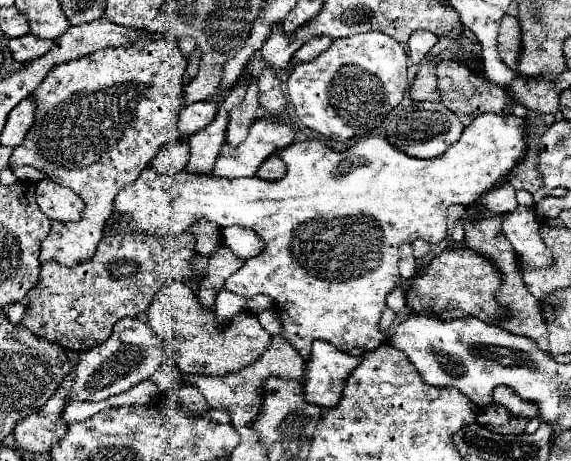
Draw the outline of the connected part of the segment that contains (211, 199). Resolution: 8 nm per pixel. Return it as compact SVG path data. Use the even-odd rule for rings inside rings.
M484 113L464 129L458 143L434 159L408 157L382 135L370 135L358 139L344 151L336 151L324 141L314 139L292 143L278 153L288 169L280 181L264 181L258 177L230 181L214 179L212 175L184 175L184 171L170 177L148 167L134 183L118 191L114 211L120 211L122 215L116 229L136 229L152 235L180 235L200 217L206 217L220 227L250 227L262 235L264 253L248 259L242 269L226 279L224 289L246 299L258 293L274 297L284 317L284 337L304 361L308 361L312 341L316 339L328 341L336 349L360 347L368 351L380 347L388 339L388 331L382 331L378 323L386 309L386 295L400 283L400 245L414 243L416 239L440 243L446 237L446 209L454 203L468 207L490 191L502 177L510 175L510 171L526 159L530 149L528 139L532 135L530 121L524 117Z

